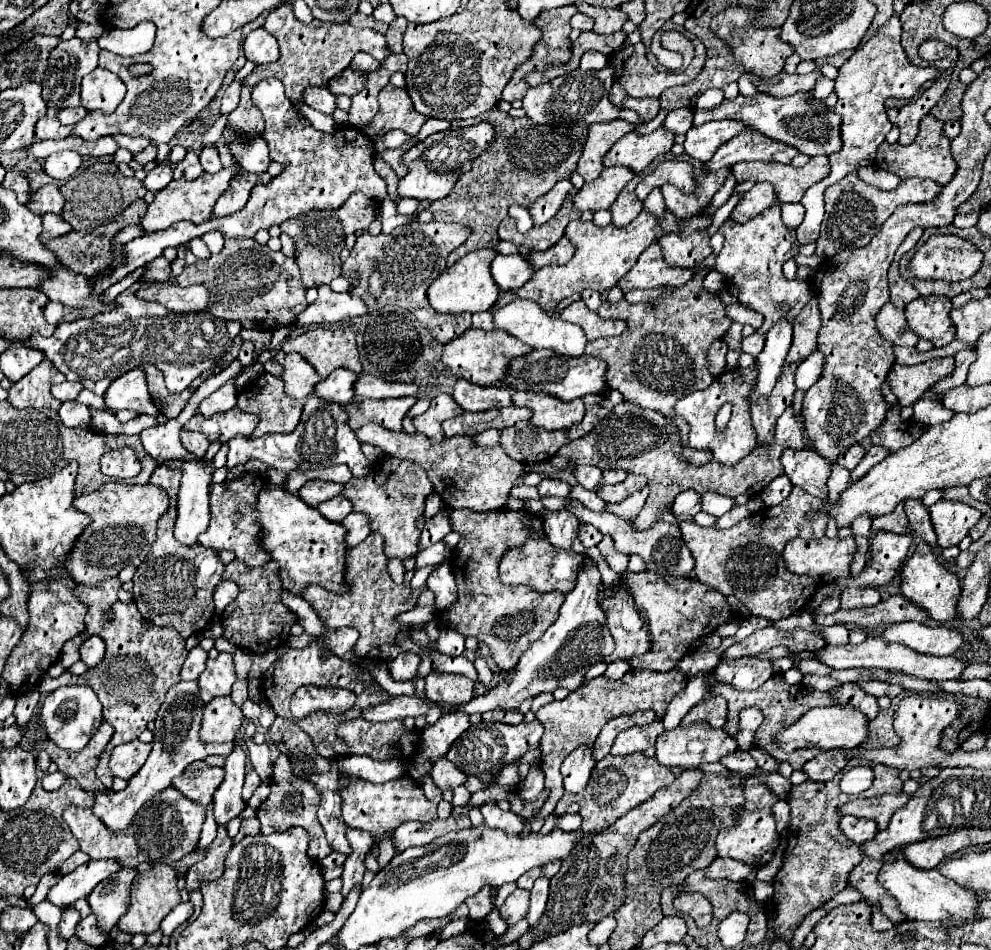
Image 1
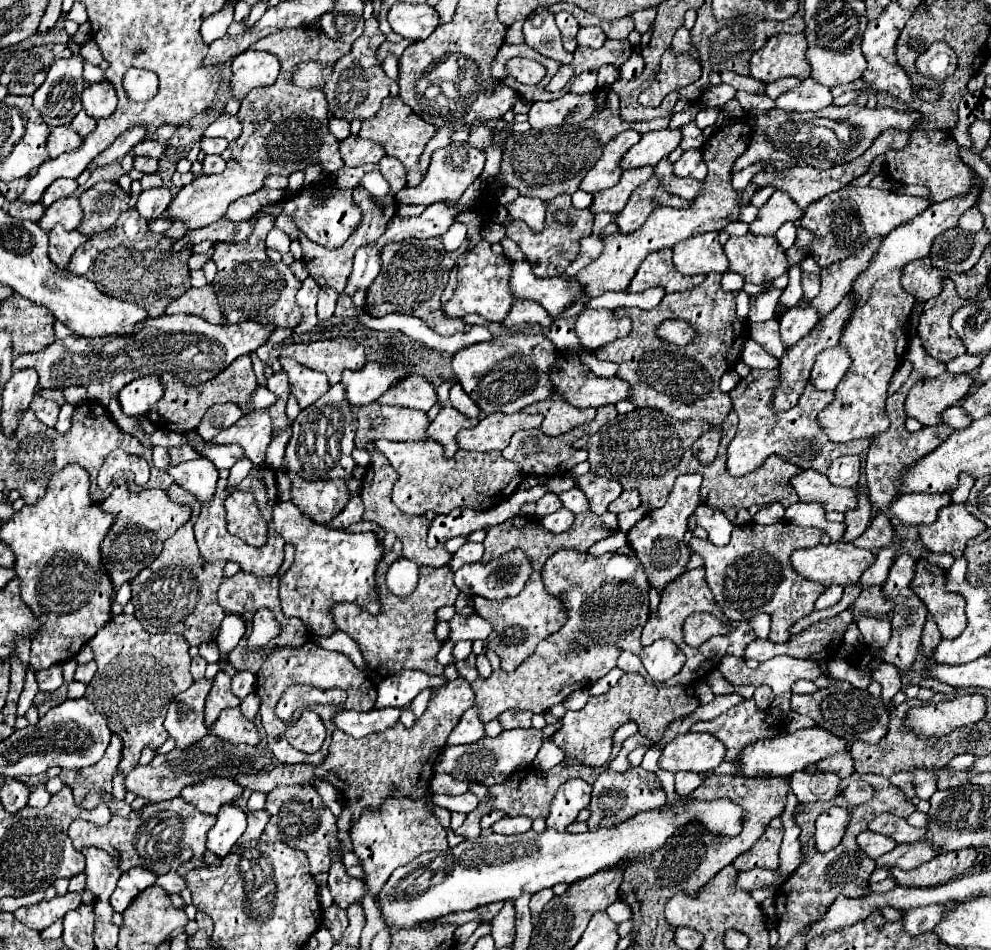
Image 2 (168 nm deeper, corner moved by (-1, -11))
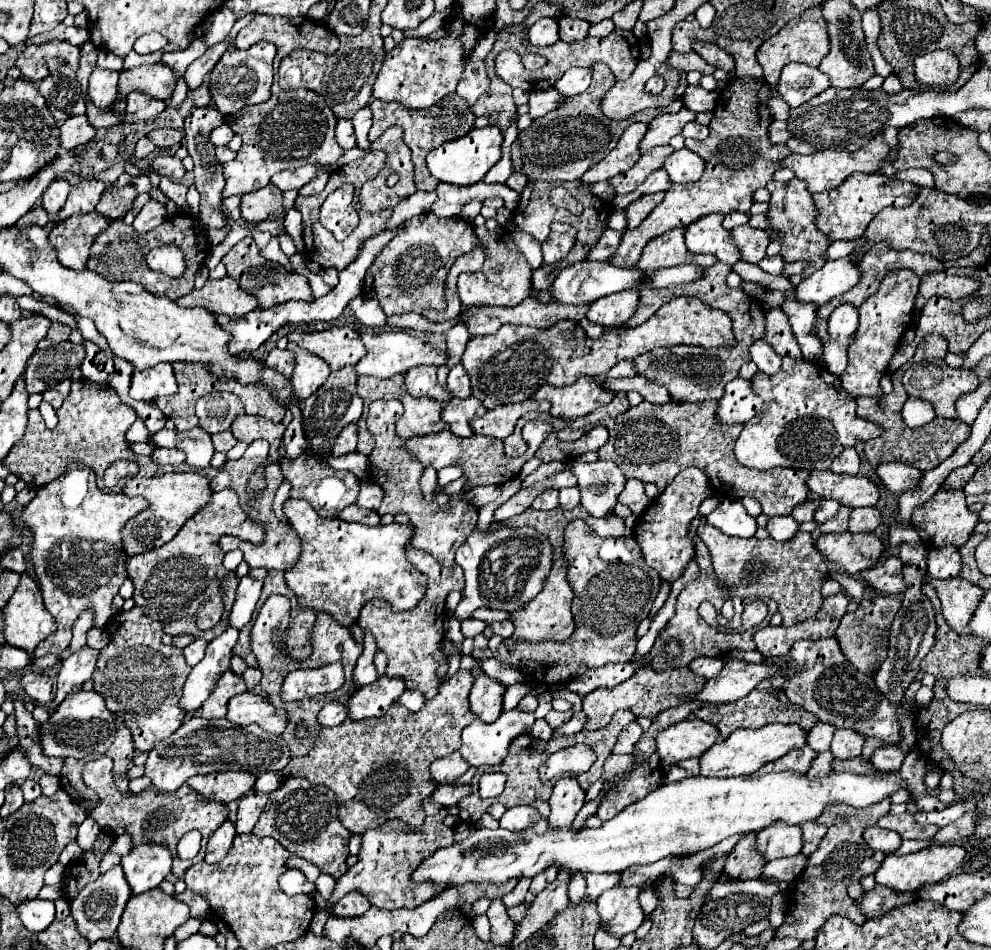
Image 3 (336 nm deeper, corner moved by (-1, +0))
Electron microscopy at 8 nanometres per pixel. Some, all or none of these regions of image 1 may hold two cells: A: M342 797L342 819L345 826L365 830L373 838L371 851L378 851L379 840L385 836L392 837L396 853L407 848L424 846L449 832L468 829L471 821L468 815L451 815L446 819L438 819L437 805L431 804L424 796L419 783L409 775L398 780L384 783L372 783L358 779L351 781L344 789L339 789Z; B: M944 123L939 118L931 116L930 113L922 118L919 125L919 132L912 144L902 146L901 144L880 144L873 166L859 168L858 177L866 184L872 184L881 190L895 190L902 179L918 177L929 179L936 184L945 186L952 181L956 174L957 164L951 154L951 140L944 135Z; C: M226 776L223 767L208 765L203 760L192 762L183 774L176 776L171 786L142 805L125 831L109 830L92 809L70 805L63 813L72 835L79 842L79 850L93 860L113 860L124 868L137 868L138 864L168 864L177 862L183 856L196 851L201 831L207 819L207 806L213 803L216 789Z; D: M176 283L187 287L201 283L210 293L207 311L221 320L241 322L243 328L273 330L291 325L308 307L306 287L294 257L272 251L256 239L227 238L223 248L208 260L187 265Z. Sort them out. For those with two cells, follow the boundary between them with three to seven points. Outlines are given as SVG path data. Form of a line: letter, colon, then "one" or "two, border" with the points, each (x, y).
A: two, border (437, 819), (429, 821), (404, 821), (394, 831), (392, 836)
B: two, border (873, 166), (891, 171), (901, 179)
C: two, border (171, 786), (193, 801), (206, 807)
D: one

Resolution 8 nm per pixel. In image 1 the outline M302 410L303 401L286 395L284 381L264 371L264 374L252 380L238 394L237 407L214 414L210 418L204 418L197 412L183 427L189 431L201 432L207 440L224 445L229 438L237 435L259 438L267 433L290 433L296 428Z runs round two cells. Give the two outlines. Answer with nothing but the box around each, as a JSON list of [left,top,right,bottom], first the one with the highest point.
[[237,371,303,438],[183,407,260,445]]

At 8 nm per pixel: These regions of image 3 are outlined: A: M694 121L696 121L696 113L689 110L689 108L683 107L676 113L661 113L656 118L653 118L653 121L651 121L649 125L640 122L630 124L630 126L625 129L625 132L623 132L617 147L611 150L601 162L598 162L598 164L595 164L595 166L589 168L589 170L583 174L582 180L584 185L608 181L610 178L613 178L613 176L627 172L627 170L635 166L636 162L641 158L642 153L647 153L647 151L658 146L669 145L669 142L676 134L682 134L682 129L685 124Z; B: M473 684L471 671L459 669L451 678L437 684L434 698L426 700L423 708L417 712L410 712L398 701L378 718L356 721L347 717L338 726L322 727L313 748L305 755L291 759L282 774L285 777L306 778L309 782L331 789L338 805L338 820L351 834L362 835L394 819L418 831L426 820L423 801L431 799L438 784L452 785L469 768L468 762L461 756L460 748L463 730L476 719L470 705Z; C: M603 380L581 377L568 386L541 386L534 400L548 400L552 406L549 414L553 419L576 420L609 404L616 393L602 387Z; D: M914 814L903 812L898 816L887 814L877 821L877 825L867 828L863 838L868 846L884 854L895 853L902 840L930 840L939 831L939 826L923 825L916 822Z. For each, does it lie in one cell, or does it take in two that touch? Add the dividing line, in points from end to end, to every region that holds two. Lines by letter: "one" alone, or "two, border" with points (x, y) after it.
A: two, border (648, 125), (639, 145), (642, 152)
B: two, border (459, 751), (438, 757), (429, 766), (430, 775), (438, 783)
C: one
D: two, border (877, 825), (893, 830), (902, 839)

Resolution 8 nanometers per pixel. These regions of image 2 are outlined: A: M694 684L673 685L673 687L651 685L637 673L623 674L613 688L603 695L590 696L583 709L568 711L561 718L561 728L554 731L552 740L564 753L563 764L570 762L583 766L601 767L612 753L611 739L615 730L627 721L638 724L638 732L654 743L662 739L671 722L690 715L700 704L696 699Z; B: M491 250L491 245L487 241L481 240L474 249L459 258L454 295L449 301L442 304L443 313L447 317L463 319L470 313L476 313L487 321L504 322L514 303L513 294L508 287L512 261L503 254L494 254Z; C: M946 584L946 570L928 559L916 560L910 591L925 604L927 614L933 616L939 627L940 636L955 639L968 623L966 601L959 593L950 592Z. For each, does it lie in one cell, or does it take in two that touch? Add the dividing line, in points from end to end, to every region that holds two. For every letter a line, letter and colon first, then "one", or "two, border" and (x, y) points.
A: one
B: one
C: one

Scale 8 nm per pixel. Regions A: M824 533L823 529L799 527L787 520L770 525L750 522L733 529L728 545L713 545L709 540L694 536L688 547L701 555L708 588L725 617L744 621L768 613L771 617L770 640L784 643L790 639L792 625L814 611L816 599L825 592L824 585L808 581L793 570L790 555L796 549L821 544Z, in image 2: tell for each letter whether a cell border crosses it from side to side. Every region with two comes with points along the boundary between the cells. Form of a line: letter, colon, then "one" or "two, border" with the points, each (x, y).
A: one

